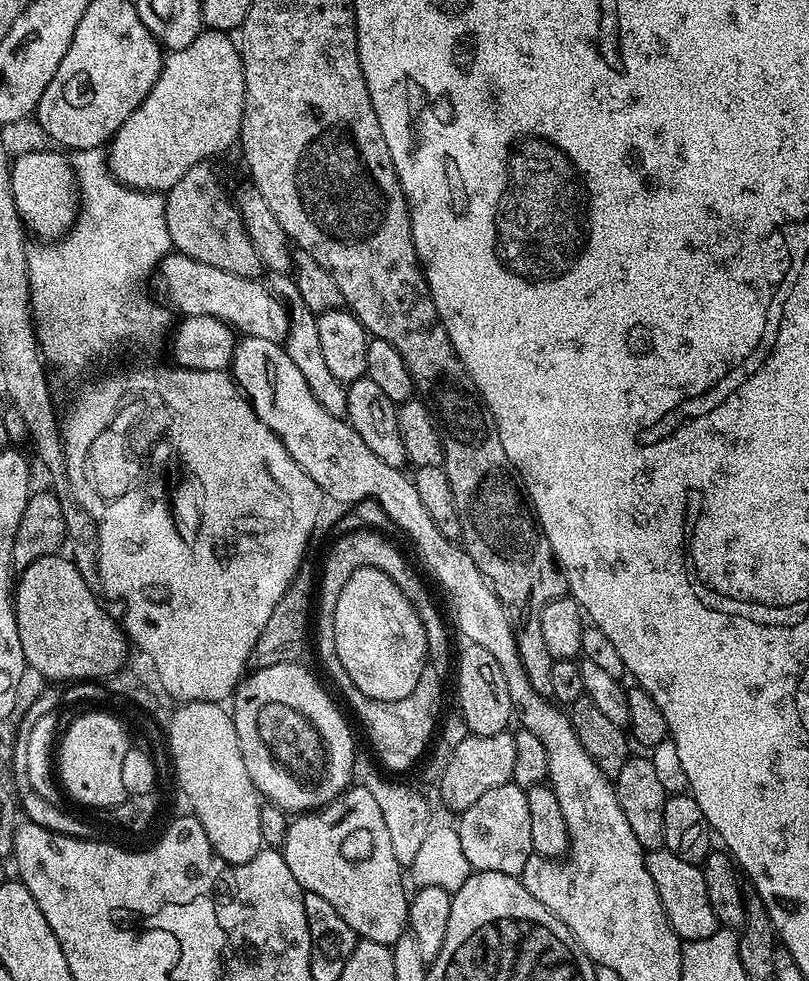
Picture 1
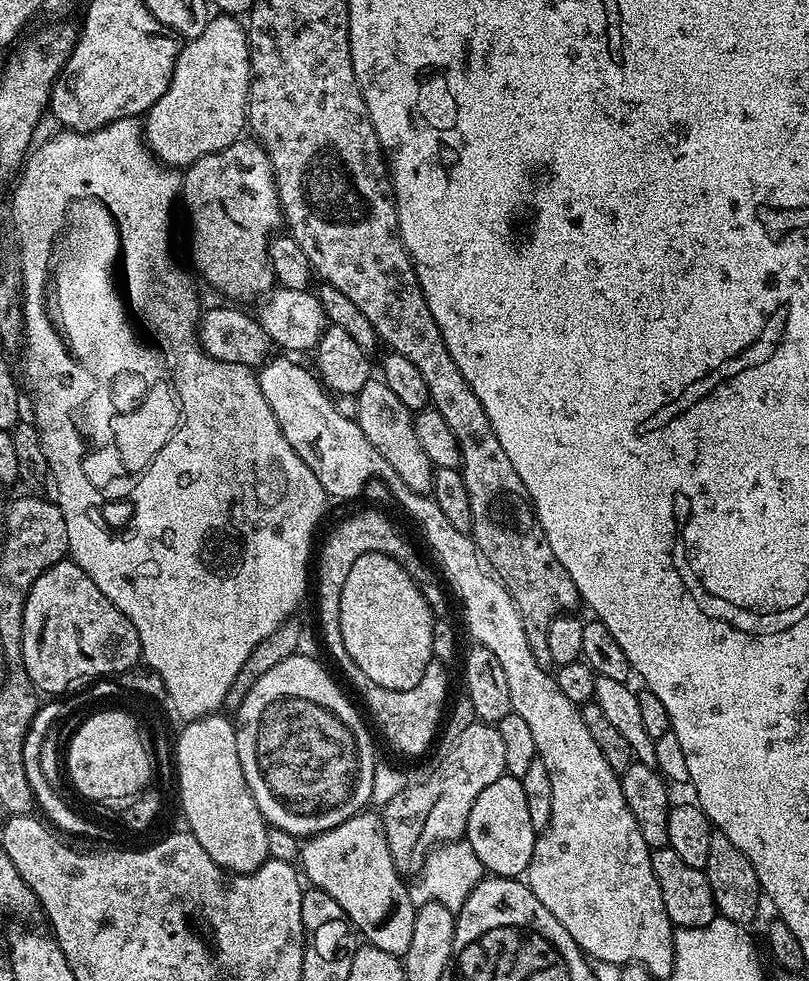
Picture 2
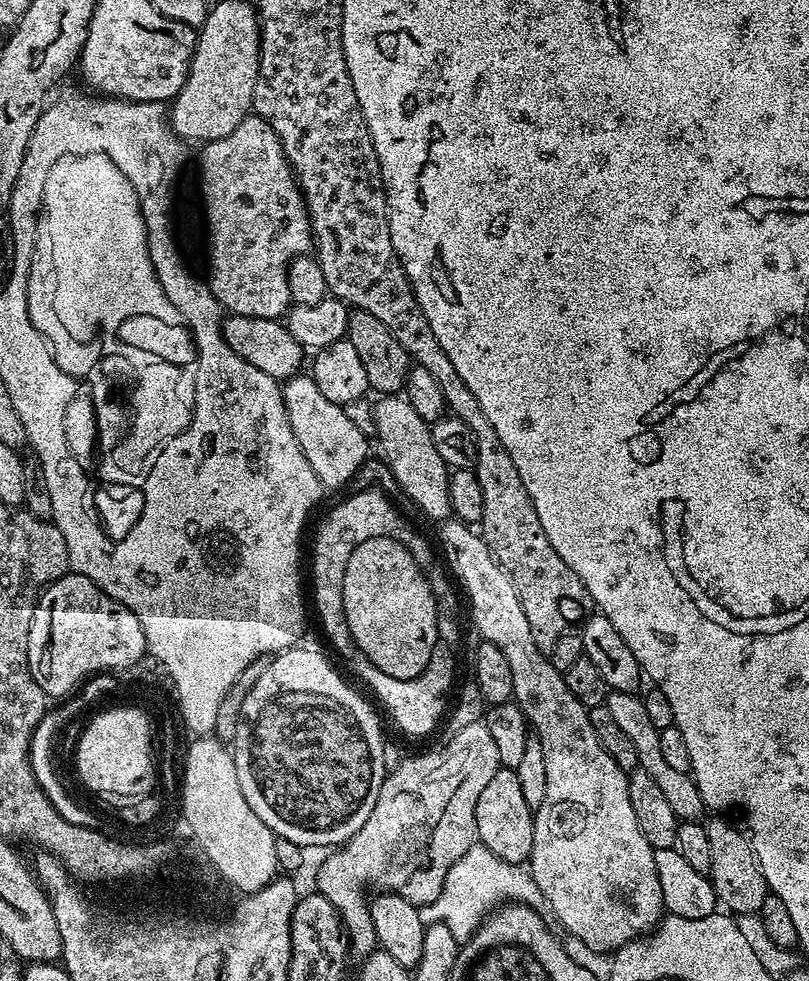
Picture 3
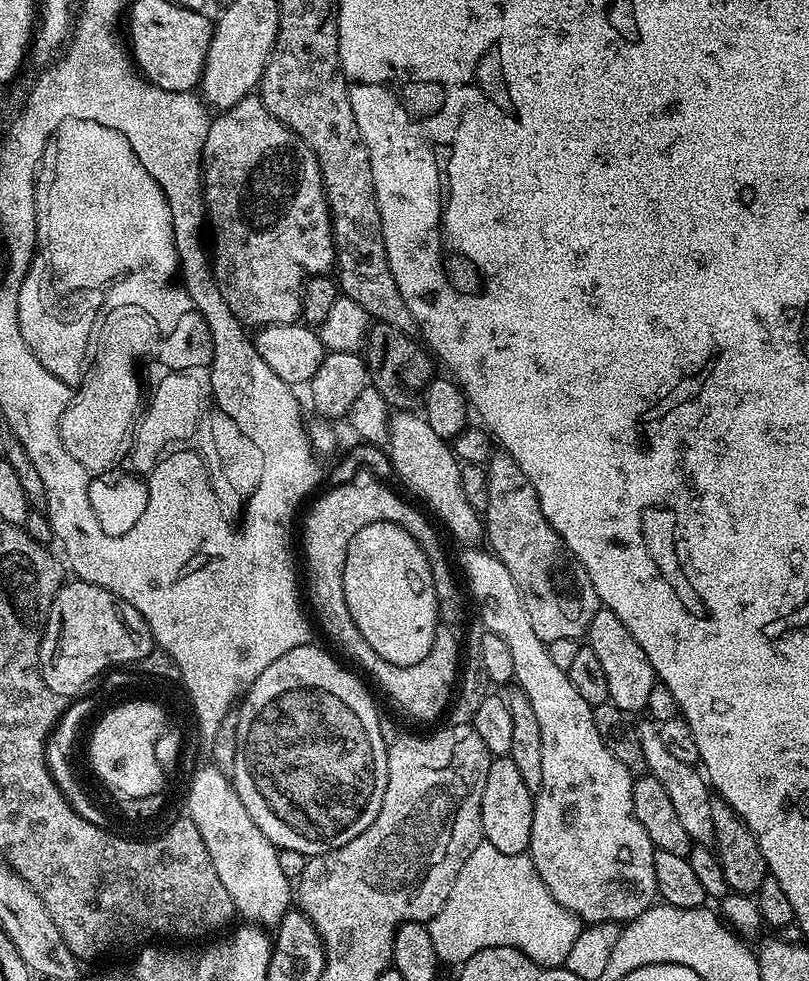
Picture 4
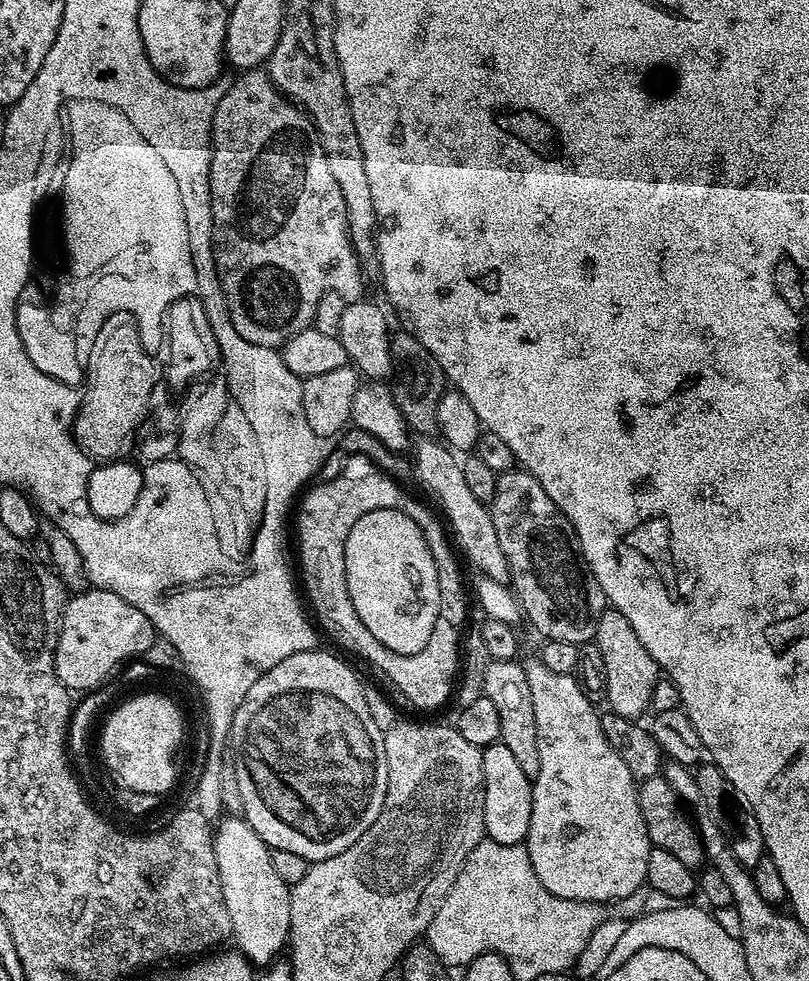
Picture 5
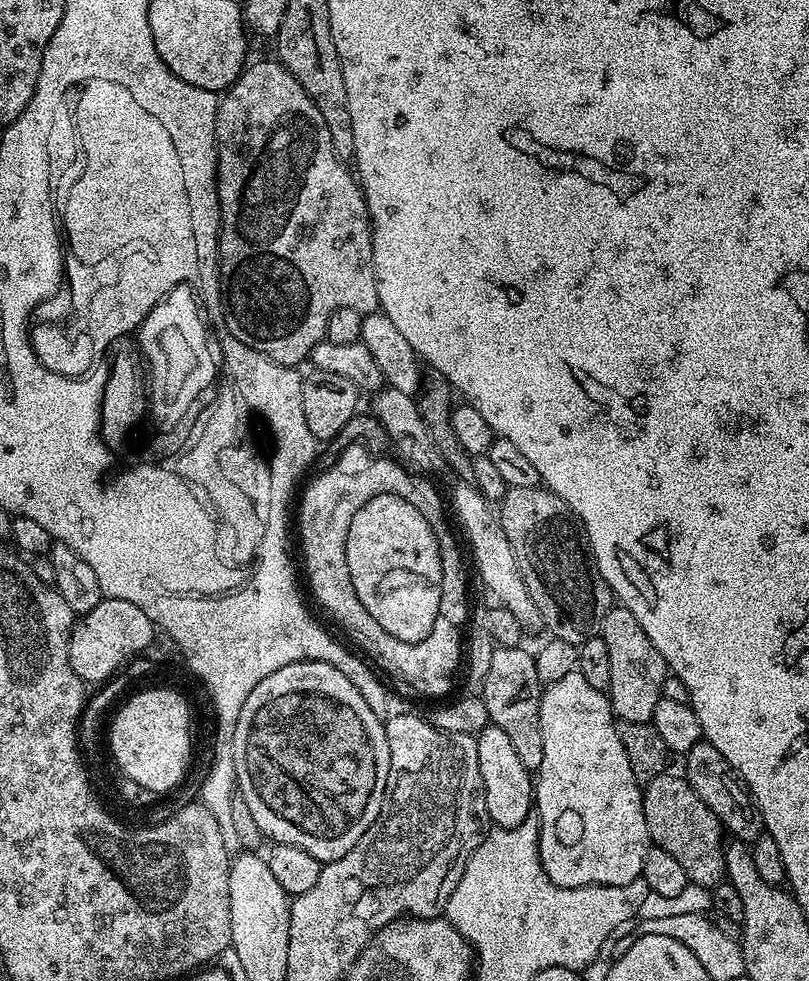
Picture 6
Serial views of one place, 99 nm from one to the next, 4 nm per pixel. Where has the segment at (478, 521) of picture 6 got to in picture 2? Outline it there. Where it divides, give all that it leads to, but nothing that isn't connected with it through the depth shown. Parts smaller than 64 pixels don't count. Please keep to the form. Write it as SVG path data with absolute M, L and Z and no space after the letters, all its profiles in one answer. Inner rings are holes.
M373 378L362 386L362 390L356 395L358 402L358 414L356 415L356 424L370 438L370 446L390 462L394 474L410 486L410 490L431 493L432 474L434 466L430 458L426 458L426 450L422 450L421 443L418 442L418 434L414 434L414 413L406 406L402 406L402 401L386 386L382 378Z

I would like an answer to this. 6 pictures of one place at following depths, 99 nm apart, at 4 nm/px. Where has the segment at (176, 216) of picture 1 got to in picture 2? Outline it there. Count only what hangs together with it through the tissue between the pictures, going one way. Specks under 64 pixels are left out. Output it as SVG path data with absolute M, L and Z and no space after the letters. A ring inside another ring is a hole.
M241 138L234 141L230 146L226 146L226 150L218 150L214 154L206 154L202 158L195 160L194 163L189 164L182 176L182 208L183 204L185 210L188 211L188 224L192 227L192 264L204 275L205 282L210 287L217 288L218 291L229 296L232 299L229 301L232 302L244 302L240 300L252 300L255 296L257 298L267 296L274 287L272 267L270 266L270 258L268 257L268 241L273 233L279 229L276 227L281 227L284 211L280 209L280 199L278 198L278 190L276 189L274 170L270 166L270 158L263 146L255 139Z

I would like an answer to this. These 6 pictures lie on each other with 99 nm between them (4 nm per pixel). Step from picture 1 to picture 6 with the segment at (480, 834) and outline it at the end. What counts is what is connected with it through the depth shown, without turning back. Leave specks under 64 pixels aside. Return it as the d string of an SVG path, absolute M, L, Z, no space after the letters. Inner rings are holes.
M489 723L476 735L478 766L482 774L482 786L486 794L486 810L489 821L497 828L513 828L525 820L534 808L534 780L529 769L522 766L514 745L498 726Z

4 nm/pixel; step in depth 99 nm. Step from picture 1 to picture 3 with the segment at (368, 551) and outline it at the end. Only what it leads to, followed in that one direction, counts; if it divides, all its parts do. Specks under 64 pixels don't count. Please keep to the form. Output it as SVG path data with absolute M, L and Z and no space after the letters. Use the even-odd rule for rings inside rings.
M374 488L365 492L348 494L341 504L336 504L324 516L324 521L316 528L316 537L312 540L312 588L310 584L310 600L316 603L316 616L320 619L320 628L332 648L348 663L348 668L356 676L368 680L368 688L380 699L379 707L388 711L388 716L408 736L428 736L436 727L441 727L442 717L448 704L448 691L452 688L452 679L456 676L456 660L452 657L453 649L437 646L430 654L430 662L418 678L399 680L390 678L390 674L382 674L362 650L354 642L350 634L350 626L346 626L344 617L344 599L342 598L342 582L346 574L346 562L350 554L362 542L375 536L389 536L399 544L411 547L414 562L420 568L432 568L432 557L437 554L434 544L424 540L424 536L391 504L385 493Z

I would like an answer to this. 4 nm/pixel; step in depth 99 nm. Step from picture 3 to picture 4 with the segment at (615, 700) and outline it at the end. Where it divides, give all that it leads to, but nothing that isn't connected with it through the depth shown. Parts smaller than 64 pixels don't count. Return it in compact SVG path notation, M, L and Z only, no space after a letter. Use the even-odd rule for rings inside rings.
M644 718L644 721L639 721L636 724L636 733L642 742L642 754L646 754L647 775L658 778L658 782L662 782L662 790L666 790L674 806L678 823L686 830L686 834L690 834L693 845L715 845L714 818L710 811L710 802L714 796L703 771L696 764L678 762L678 758L674 758L674 754L666 750L666 745L662 743L660 737L660 729L651 719Z

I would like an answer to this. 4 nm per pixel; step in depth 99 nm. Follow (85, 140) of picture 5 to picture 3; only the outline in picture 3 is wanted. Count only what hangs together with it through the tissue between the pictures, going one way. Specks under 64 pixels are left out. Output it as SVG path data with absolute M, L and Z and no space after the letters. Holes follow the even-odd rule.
M95 150L85 152L88 152L85 156L65 154L56 161L46 178L38 213L44 220L42 228L46 232L46 240L50 240L50 262L56 262L56 274L50 272L50 280L56 280L56 286L50 284L50 290L56 288L58 316L66 324L72 324L76 316L84 316L82 306L86 306L86 316L92 318L106 302L110 302L110 298L114 298L116 290L130 290L130 312L144 314L144 318L170 320L173 306L166 298L148 257L148 230L144 226L140 199L134 186L109 156Z

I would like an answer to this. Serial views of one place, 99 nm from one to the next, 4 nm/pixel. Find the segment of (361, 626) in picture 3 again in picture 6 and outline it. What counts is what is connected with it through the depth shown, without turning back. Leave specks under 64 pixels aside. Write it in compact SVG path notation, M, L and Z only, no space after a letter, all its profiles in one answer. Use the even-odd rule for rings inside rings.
M380 493L355 514L346 538L346 563L350 566L350 582L354 582L356 600L366 606L370 618L407 644L422 642L434 622L440 619L439 599L442 589L442 562L439 560L440 542L436 539L430 522L405 499L392 493Z

